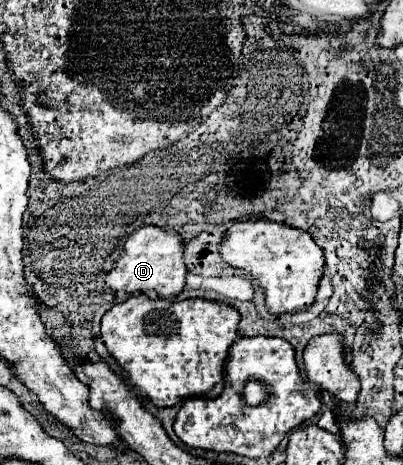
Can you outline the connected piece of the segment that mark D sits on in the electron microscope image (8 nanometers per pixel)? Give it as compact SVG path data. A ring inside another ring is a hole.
M144 225L136 229L124 243L122 255L106 275L104 283L112 291L126 293L148 293L158 297L176 297L184 289L186 267L182 261L182 241L176 231L162 229L156 225Z

